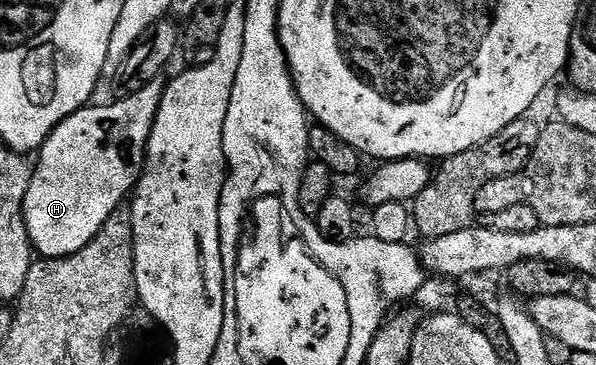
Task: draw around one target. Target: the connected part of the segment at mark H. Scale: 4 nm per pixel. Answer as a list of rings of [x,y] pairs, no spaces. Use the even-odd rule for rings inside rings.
[[[159,76],[140,92],[127,98],[110,100],[107,106],[87,104],[65,118],[46,137],[42,149],[37,151],[38,163],[33,163],[28,192],[22,205],[30,245],[37,253],[39,250],[42,258],[63,258],[80,252],[80,248],[87,246],[96,232],[100,232],[108,216],[115,214],[127,201],[128,195],[142,176],[142,167],[146,165],[146,145],[166,84],[167,79]]]

